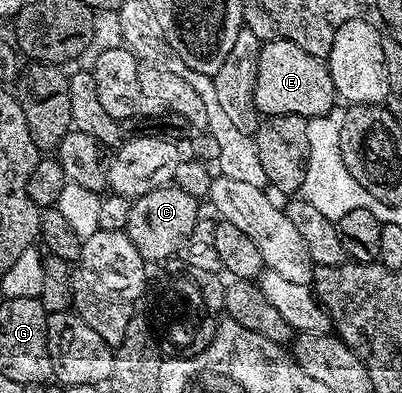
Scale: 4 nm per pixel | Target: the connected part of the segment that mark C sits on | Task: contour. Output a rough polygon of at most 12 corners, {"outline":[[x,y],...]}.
{"outline":[[175,186],[135,197],[126,231],[145,261],[183,249],[202,212]]}

